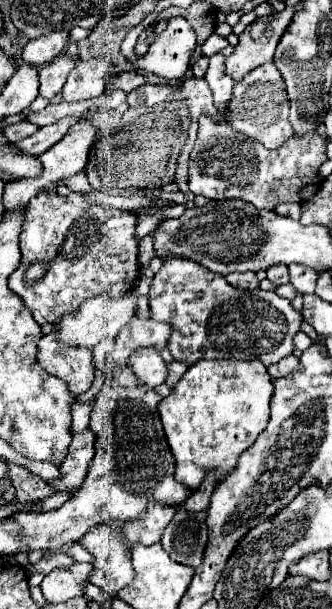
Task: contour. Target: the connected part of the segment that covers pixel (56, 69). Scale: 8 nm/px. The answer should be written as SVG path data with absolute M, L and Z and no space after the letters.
M62 52L56 56L50 64L40 68L40 94L46 98L54 98L62 90L62 84L66 82L66 76L72 68L76 68L80 62L80 56L70 56Z

